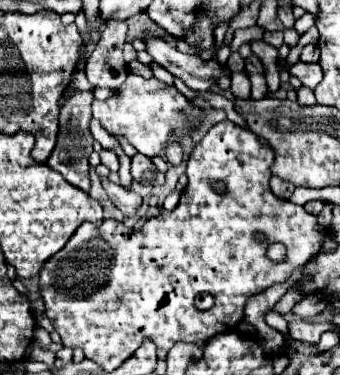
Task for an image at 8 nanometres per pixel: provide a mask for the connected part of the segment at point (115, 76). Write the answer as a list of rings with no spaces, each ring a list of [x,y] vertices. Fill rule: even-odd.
[[[108,20],[102,34],[100,34],[100,40],[96,42],[96,48],[94,52],[90,54],[90,58],[86,60],[86,76],[88,76],[88,82],[92,86],[92,82],[112,82],[108,84],[108,88],[120,88],[128,76],[128,68],[126,68],[126,62],[123,58],[123,48],[126,42],[128,34],[128,26],[122,22],[122,20]]]

